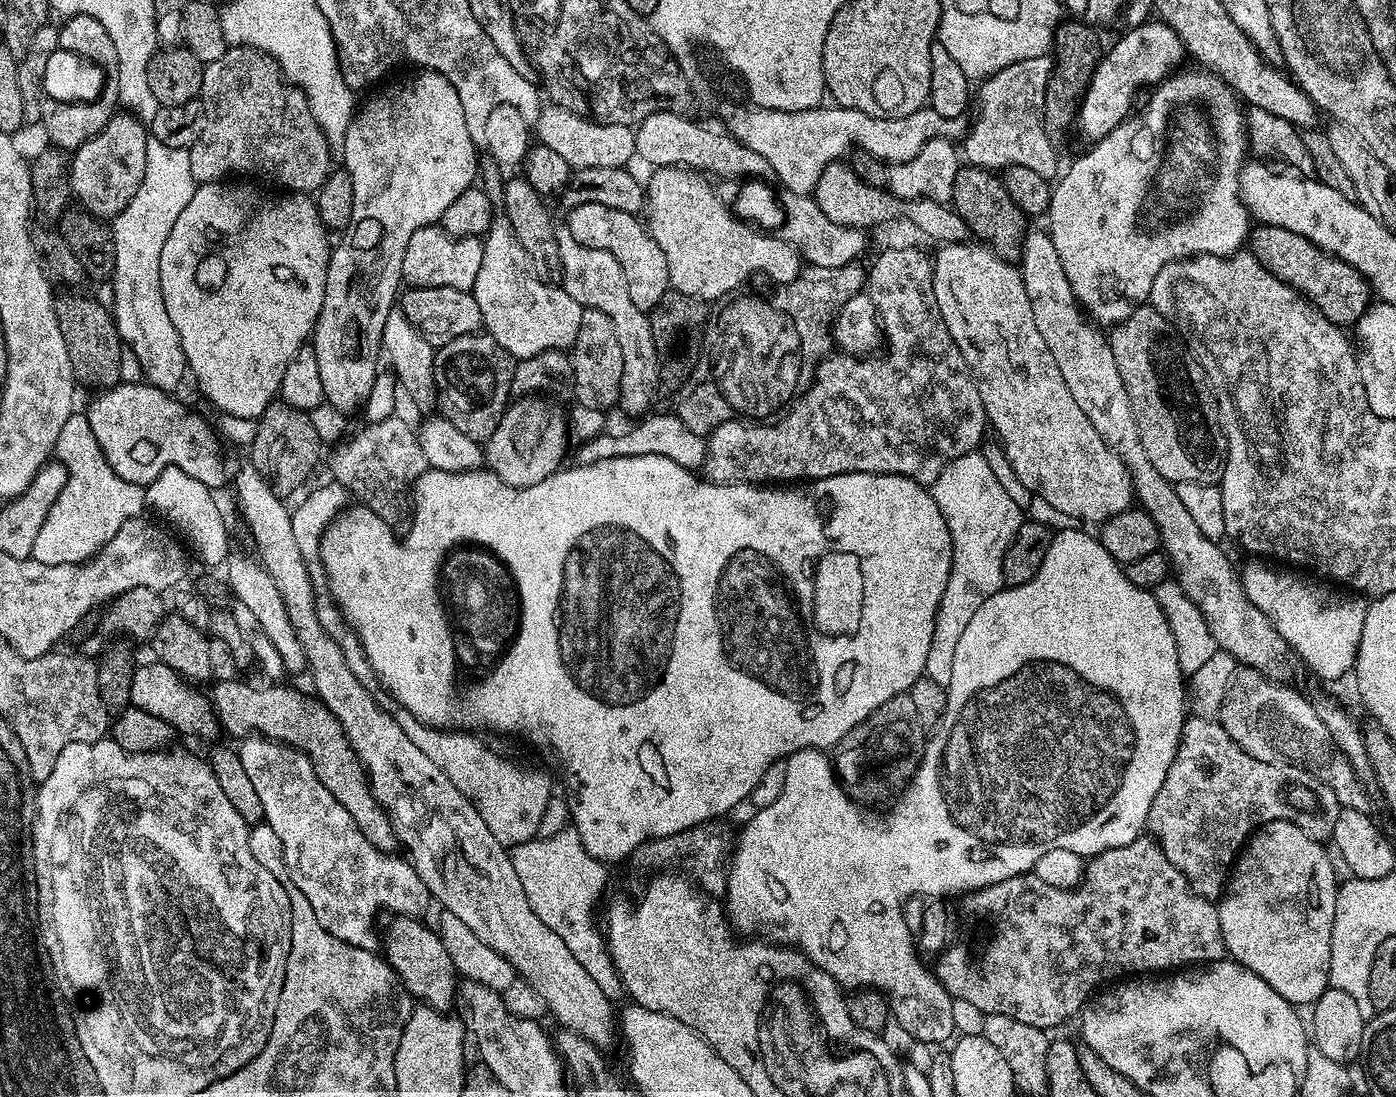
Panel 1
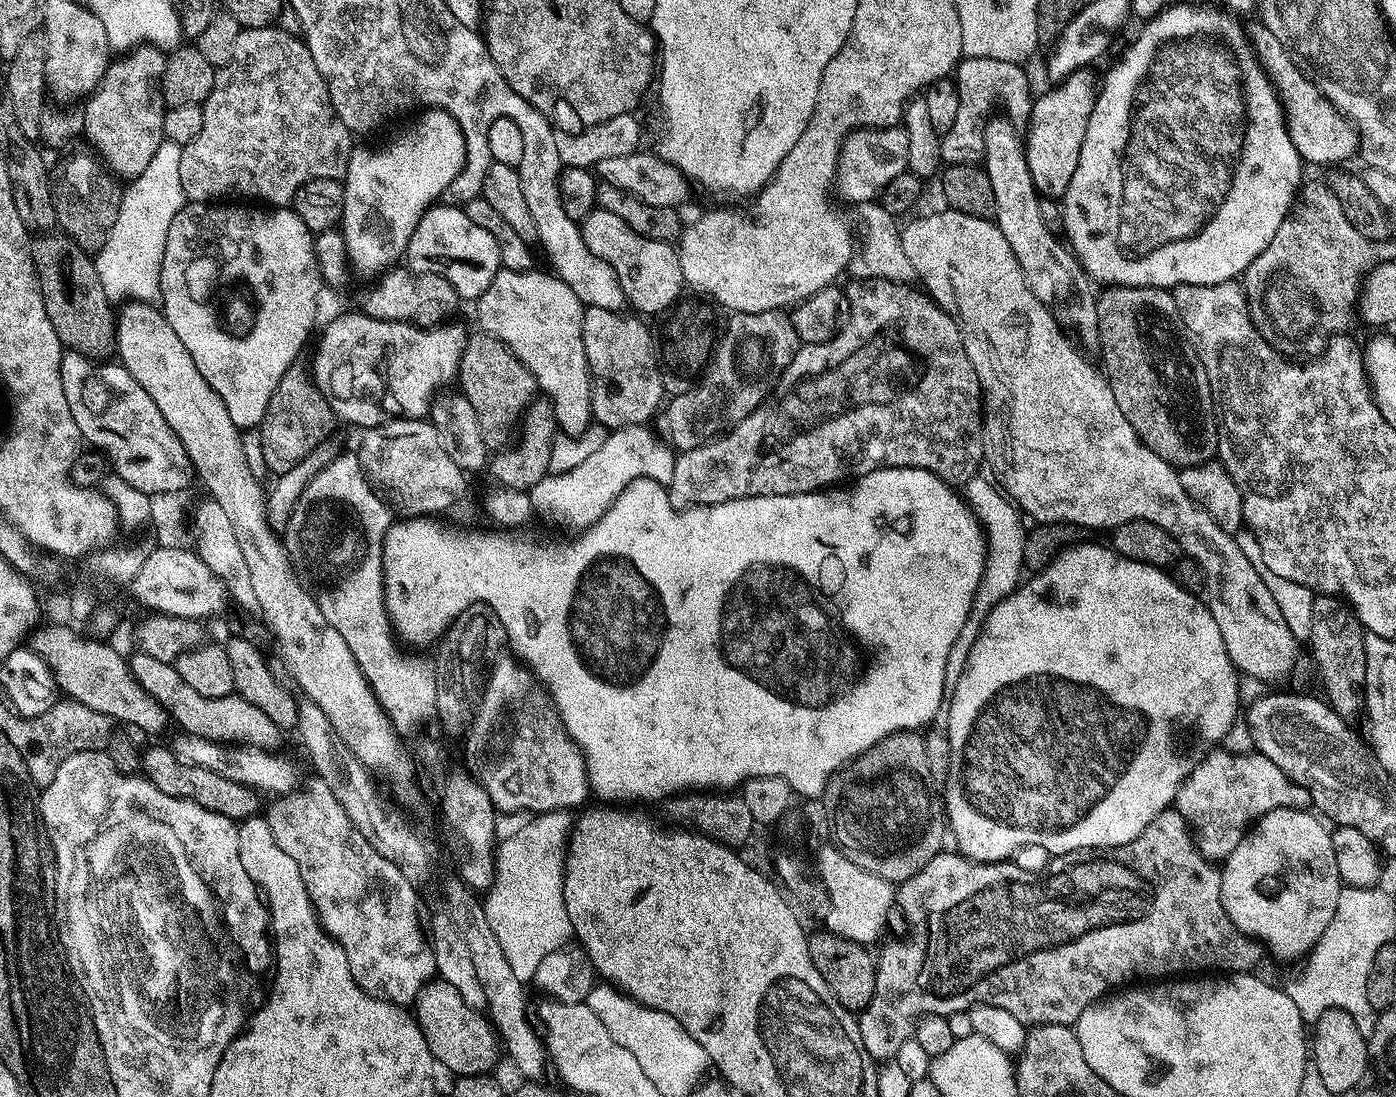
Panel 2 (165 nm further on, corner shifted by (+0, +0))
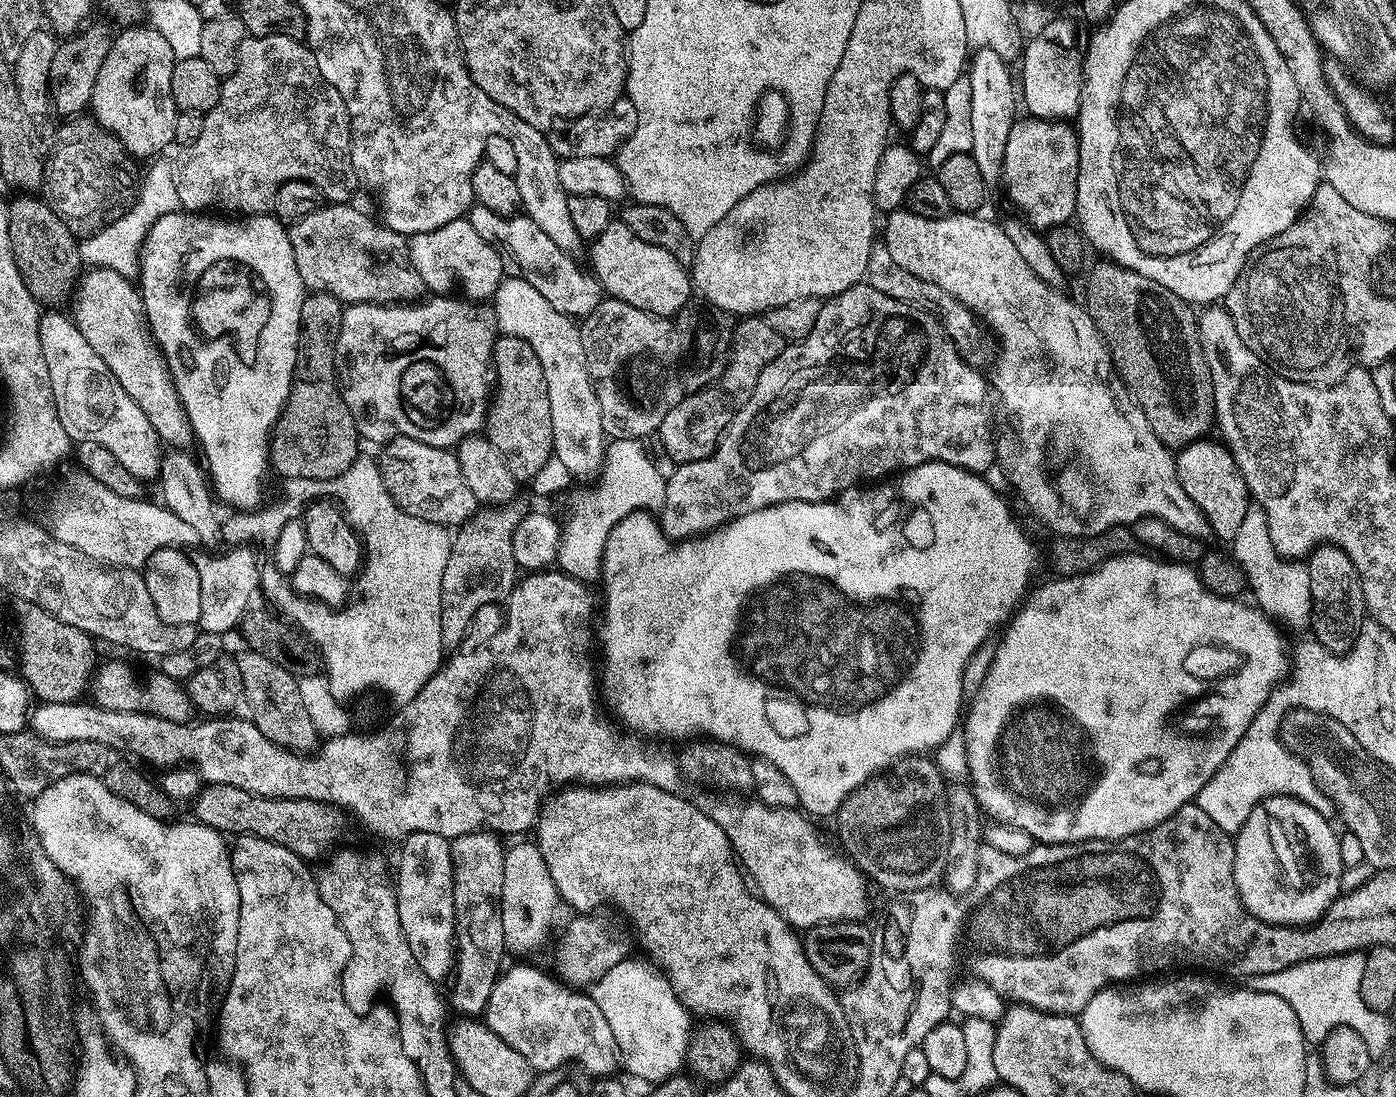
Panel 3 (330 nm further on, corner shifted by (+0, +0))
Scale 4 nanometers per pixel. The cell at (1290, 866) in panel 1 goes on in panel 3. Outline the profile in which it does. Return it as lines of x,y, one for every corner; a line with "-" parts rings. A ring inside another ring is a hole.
1272,796
1259,801
1250,811
1250,816
1246,818
1245,824
1234,836
1236,849
1234,850
1234,882
1238,886
1238,894
1250,914
1254,914
1259,920
1264,920
1267,924
1290,924
1299,926
1301,924
1311,924
1312,921
1323,916
1324,912
1341,895
1342,889
1340,879
1344,873
1345,866
1342,857
1339,854
1340,836
1331,828
1330,820
1318,814
1318,810
1311,809
1310,806
1304,805
1302,801
1288,796

